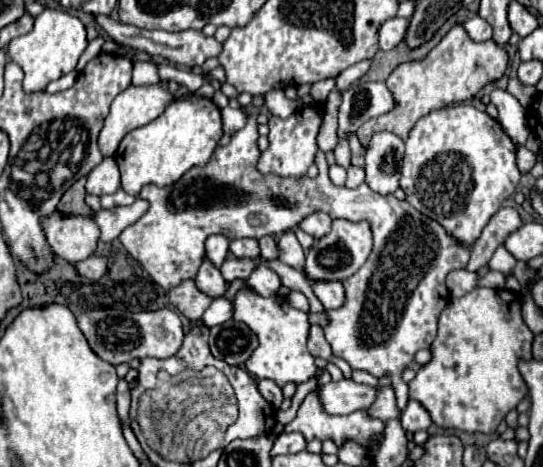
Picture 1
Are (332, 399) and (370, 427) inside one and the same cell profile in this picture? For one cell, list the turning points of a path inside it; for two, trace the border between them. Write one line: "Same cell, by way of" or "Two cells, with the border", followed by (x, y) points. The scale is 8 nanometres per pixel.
Two cells, with the border (316, 392), (323, 411), (329, 415), (345, 416), (355, 411), (367, 410)

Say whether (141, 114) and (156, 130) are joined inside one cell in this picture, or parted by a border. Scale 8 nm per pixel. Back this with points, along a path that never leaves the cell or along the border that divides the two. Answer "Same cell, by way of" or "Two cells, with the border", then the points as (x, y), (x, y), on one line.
Two cells, with the border (114, 158), (121, 141), (127, 133), (139, 127), (144, 127), (157, 119), (174, 99)

